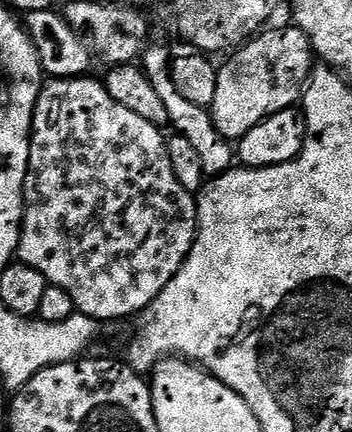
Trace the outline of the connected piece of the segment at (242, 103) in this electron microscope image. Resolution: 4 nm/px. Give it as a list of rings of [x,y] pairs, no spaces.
[[[298,27],[290,28],[268,28],[266,31],[260,32],[250,38],[242,47],[236,48],[226,58],[228,61],[221,65],[217,81],[217,95],[213,95],[213,103],[209,107],[209,112],[217,131],[229,142],[238,142],[240,137],[253,131],[253,127],[257,127],[257,123],[261,123],[267,117],[272,117],[277,111],[292,108],[302,98],[303,90],[313,72],[311,38]]]

